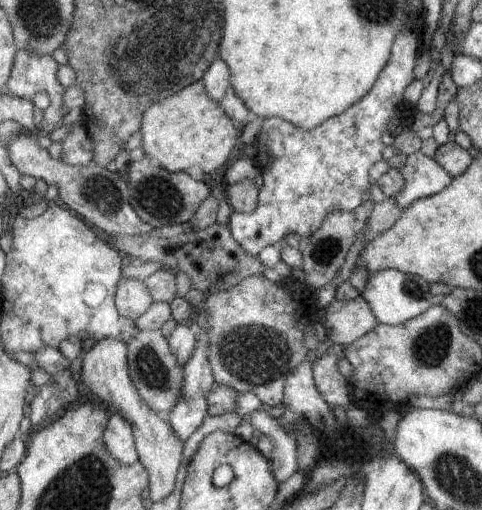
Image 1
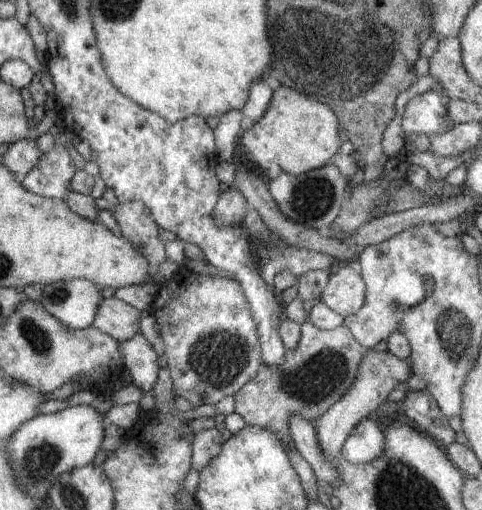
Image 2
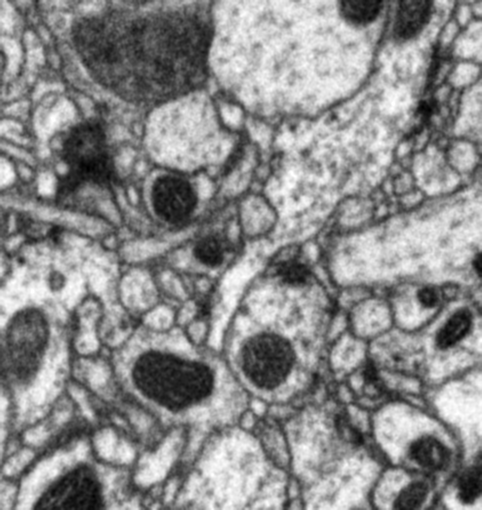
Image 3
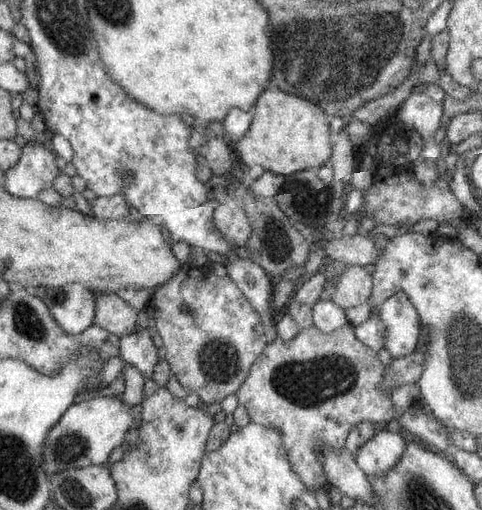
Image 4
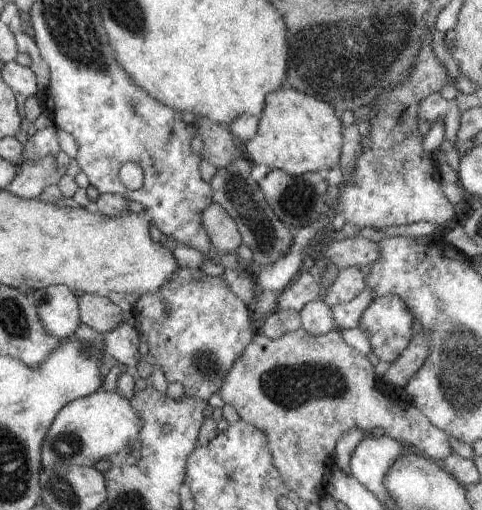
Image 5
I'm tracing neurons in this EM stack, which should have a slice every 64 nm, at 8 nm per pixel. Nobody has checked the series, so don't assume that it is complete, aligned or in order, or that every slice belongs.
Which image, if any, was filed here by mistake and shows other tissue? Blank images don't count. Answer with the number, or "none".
none

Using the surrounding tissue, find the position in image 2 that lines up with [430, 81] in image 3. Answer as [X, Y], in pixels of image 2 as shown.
[51, 81]

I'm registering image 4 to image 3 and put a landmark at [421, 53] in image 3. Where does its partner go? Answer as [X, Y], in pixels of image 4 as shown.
[51, 54]

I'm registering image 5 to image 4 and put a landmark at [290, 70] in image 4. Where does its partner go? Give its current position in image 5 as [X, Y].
[299, 69]

